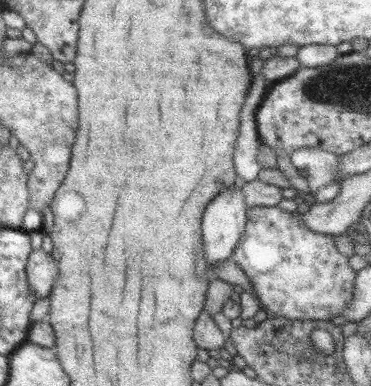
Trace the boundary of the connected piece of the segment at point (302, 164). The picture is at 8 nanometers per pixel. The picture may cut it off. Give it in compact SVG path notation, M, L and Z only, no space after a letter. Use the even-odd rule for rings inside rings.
M304 146L289 152L289 159L292 166L303 173L312 194L321 186L341 180L341 176L337 173L341 155Z

